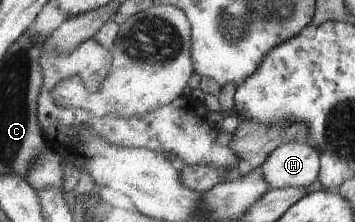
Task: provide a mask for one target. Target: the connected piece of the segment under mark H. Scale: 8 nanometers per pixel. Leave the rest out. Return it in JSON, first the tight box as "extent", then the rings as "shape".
{"extent":[252,142,321,189],"shape":[[[286,142],[278,146],[252,172],[264,176],[270,189],[305,188],[317,180],[321,166],[320,152],[310,144]]]}

